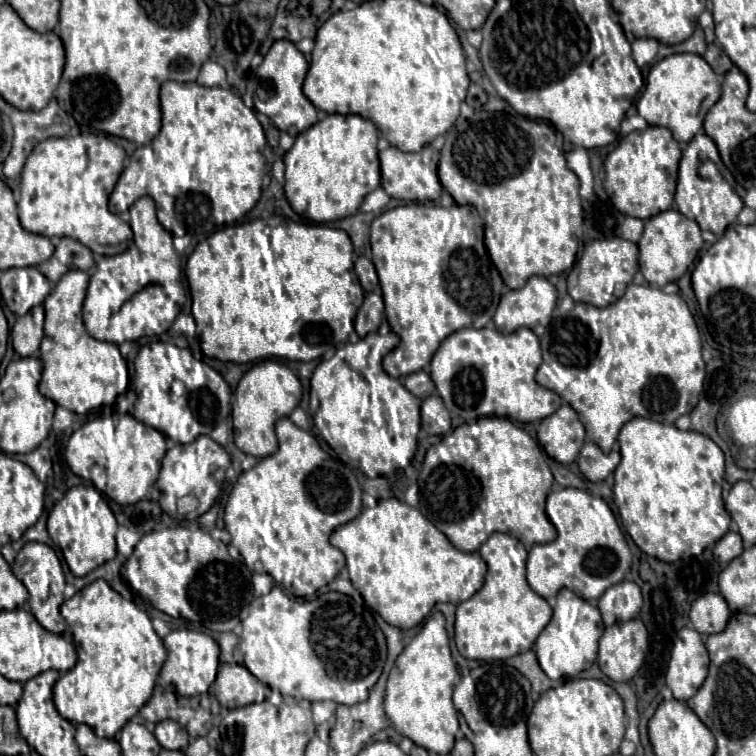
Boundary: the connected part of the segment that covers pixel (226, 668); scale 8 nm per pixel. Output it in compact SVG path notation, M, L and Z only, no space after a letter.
M238 663L220 665L212 689L218 703L226 709L260 703L268 695L268 687L262 685L244 665Z

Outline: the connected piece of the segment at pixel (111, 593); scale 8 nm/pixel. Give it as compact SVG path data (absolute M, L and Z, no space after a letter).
M98 579L92 585L84 587L80 591L80 596L75 595L62 604L60 612L69 623L75 624L70 633L74 639L72 642L78 651L78 663L74 669L62 675L58 683L54 685L54 705L58 713L70 723L84 723L92 727L98 737L110 739L150 699L160 667L166 661L166 647L162 639L156 635L156 631L152 629L152 621L148 619L144 610L132 600L128 601L120 593L116 593L104 579Z

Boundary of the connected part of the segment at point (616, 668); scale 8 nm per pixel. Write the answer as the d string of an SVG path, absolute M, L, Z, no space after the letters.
M640 619L612 625L600 637L598 667L612 681L630 681L645 663L648 631Z

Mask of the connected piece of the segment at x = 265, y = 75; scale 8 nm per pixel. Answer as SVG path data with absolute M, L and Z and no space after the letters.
M276 41L256 71L256 83L260 89L256 91L254 97L254 109L270 117L280 131L286 131L292 137L300 135L304 129L312 127L318 121L316 107L302 93L306 71L308 71L308 61L294 47L292 41Z

